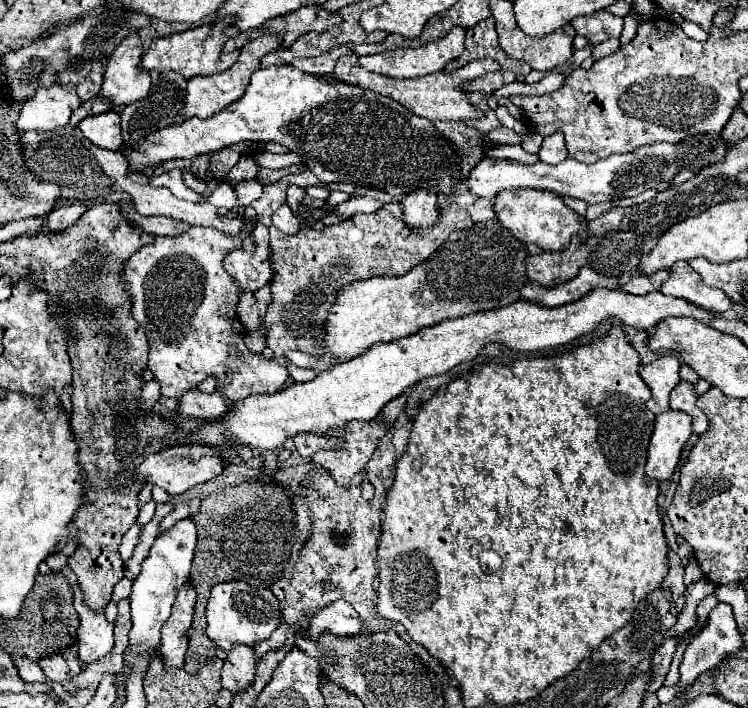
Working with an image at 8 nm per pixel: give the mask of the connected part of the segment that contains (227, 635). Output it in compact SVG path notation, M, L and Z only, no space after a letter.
M230 581L214 585L210 599L208 599L208 611L206 611L208 627L206 635L226 653L232 649L232 645L256 645L272 635L272 631L280 625L282 613L280 613L280 601L274 595L272 589L252 587L246 581Z

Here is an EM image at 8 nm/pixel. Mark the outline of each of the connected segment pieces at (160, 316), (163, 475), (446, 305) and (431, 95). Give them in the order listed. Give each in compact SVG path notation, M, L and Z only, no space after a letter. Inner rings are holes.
M252 206L245 209L244 223L238 235L224 235L210 227L190 227L184 235L178 237L156 237L154 243L138 249L124 265L124 279L132 295L132 315L146 331L150 343L148 367L154 373L154 379L160 381L160 393L164 397L180 397L206 377L216 377L218 391L230 401L240 401L254 393L276 393L290 377L284 365L276 361L270 363L262 353L252 353L244 345L246 331L236 315L240 289L224 269L226 253L240 249L242 241L254 231L258 223Z
M174 445L174 447L166 447L158 453L148 455L138 465L136 475L138 475L138 479L150 481L150 483L162 487L170 495L178 495L178 493L192 489L194 485L206 483L206 481L222 475L222 471L224 471L224 461L216 449L210 449L208 445Z
M496 219L474 223L468 231L456 229L430 259L406 275L372 277L342 287L328 315L324 339L318 343L324 355L332 355L340 363L362 355L378 341L396 341L446 319L506 307L520 301L520 289L528 285L526 259L526 245Z
M352 51L350 55L344 55L336 61L336 67L332 71L332 77L342 81L342 83L350 83L350 85L358 85L362 89L370 89L374 93L380 93L384 97L390 97L394 101L398 101L400 105L404 105L408 111L412 111L414 115L426 117L430 121L466 121L466 119L474 119L478 115L482 115L474 105L468 103L468 93L456 89L460 83L472 81L476 77L482 77L484 73L488 73L488 69L498 69L498 63L494 63L492 59L478 59L472 61L468 65L464 65L462 69L456 69L452 73L432 73L426 77L416 77L416 79L390 79L384 75L376 75L370 73L366 69L362 69L358 65L358 55Z

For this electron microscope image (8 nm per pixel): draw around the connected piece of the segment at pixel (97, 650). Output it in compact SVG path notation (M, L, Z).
M78 585L74 587L74 609L80 617L78 655L86 665L92 663L94 659L104 657L114 647L112 623L106 619L102 609L88 609Z

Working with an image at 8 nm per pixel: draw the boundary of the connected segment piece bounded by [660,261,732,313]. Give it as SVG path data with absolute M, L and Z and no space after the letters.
M678 261L676 265L672 265L668 273L670 275L660 289L664 295L686 299L688 303L694 303L696 307L712 313L724 313L732 307L732 301L726 297L726 293L704 285L702 277L686 261Z

